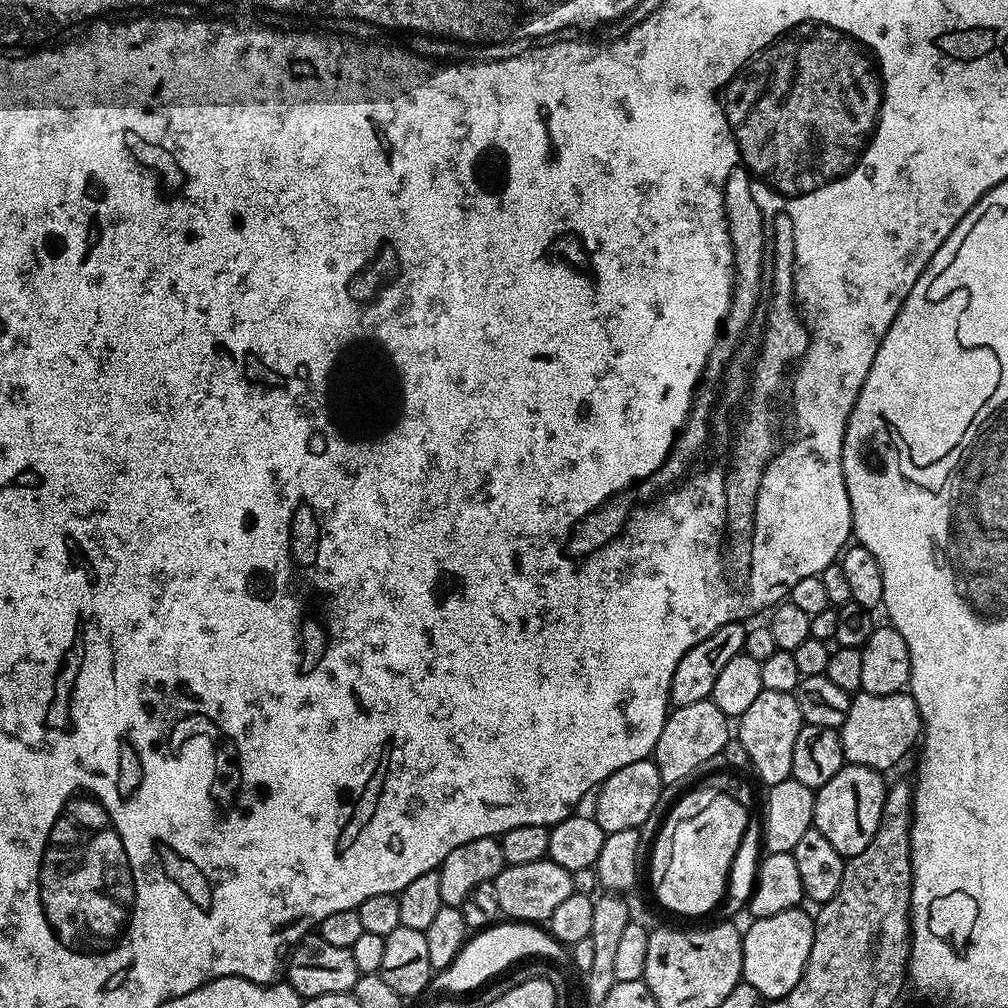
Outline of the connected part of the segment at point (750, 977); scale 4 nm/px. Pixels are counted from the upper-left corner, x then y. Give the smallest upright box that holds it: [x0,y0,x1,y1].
[742,907,816,1002]

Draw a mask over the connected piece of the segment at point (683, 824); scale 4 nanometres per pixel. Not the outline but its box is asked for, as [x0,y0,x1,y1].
[652,786,750,916]

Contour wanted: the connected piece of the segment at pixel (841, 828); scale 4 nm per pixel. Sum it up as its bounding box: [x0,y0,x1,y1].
[812,763,889,856]

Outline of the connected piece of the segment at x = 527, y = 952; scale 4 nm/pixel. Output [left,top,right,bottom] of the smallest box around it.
[434,922,566,994]

